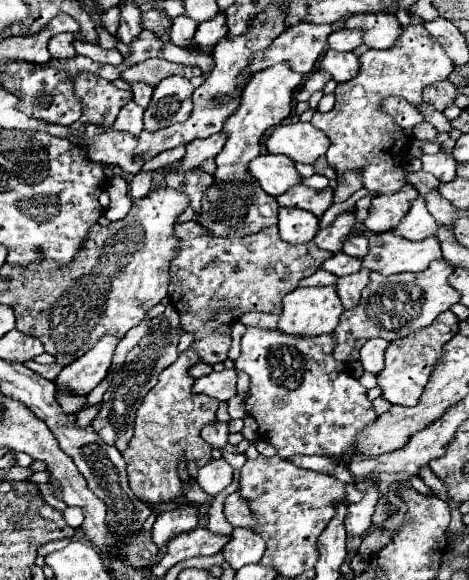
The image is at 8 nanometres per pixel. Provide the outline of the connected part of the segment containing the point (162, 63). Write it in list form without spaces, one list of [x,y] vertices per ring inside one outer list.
[[[150,58],[150,60],[144,60],[144,62],[134,64],[128,70],[124,70],[122,80],[126,80],[126,82],[146,82],[146,84],[156,86],[160,80],[164,80],[168,76],[176,76],[176,74],[190,80],[194,76],[202,76],[202,70],[194,68],[194,66],[186,66],[186,64]]]

